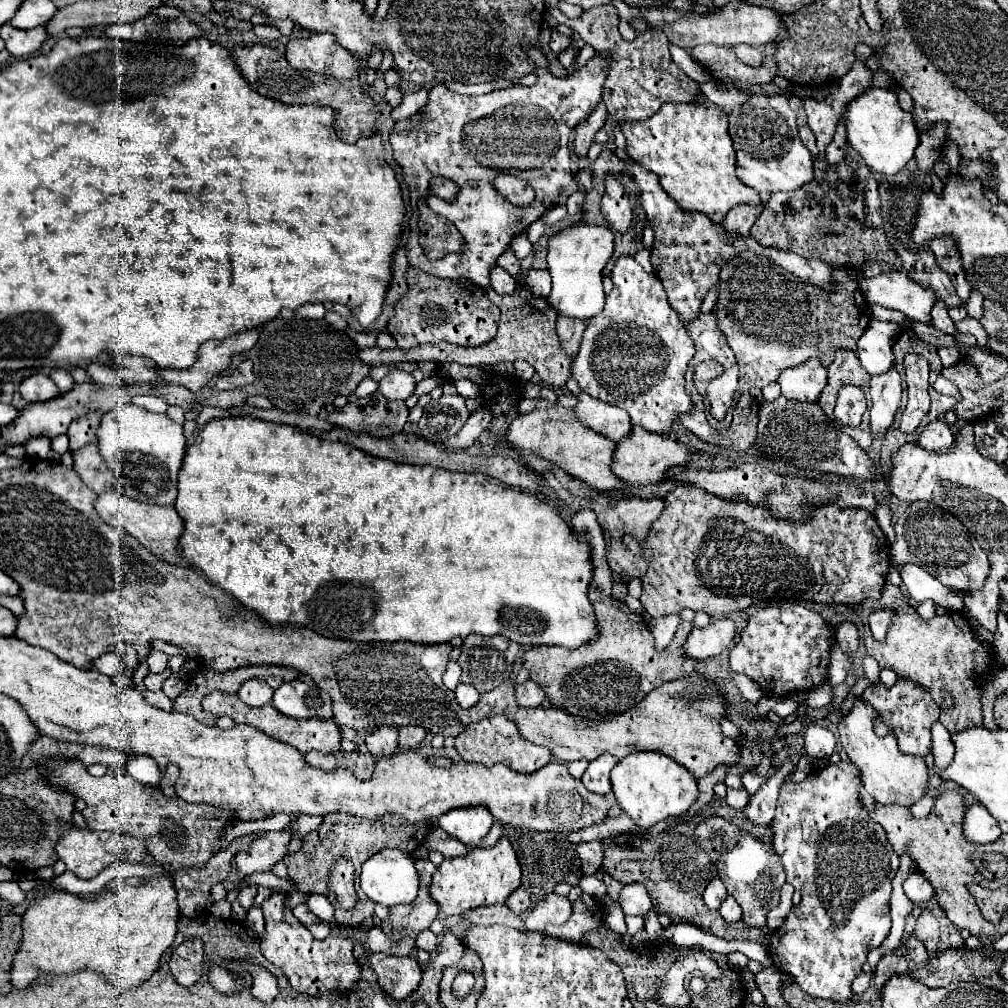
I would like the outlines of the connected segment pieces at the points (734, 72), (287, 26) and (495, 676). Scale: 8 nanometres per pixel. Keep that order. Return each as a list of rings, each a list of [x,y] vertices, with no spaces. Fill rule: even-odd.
[[[698,45],[690,51],[690,55],[702,63],[716,81],[734,85],[740,91],[754,85],[768,85],[778,75],[774,61],[764,61],[760,67],[748,67],[734,55],[730,47]]]
[[[264,17],[264,23],[276,25],[278,31],[280,31],[284,37],[290,37],[290,35],[292,35],[292,29],[294,29],[294,21],[290,21],[290,19],[270,19],[270,17]]]
[[[472,633],[464,639],[462,655],[458,659],[460,665],[462,665],[462,683],[474,685],[480,693],[492,691],[494,687],[498,687],[502,681],[506,681],[512,675],[514,663],[518,661],[518,655],[520,655],[520,647],[504,635],[484,637],[484,635]]]

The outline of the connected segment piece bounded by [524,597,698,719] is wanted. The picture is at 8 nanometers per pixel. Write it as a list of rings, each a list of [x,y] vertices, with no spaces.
[[[608,597],[602,603],[594,603],[594,613],[600,627],[596,641],[580,649],[540,645],[524,651],[530,677],[546,691],[546,699],[554,707],[588,719],[614,717],[638,705],[652,689],[696,671],[698,661],[684,657],[684,641],[692,625],[682,623],[668,649],[656,651],[646,623],[638,621],[638,615],[632,613],[624,601]]]

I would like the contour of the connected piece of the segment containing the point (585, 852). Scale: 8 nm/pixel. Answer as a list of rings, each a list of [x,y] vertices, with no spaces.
[[[590,841],[590,843],[578,843],[576,845],[576,857],[580,857],[580,877],[594,875],[594,869],[600,869],[602,865],[602,841]]]

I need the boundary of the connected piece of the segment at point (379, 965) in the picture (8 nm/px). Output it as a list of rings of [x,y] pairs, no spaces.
[[[376,953],[376,967],[372,967],[372,971],[378,975],[380,987],[396,1001],[414,993],[422,981],[422,969],[414,957],[390,957]]]

